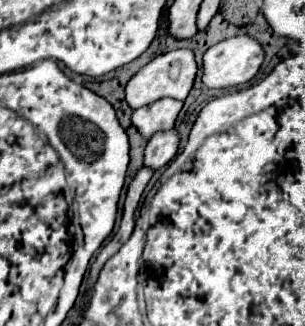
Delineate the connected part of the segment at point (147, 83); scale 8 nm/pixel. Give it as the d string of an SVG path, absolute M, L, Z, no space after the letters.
M173 50L167 54L161 54L153 58L149 64L145 64L125 86L125 100L131 106L131 110L137 110L141 106L149 106L161 98L173 98L173 100L185 100L193 80L197 74L197 64L191 50Z

